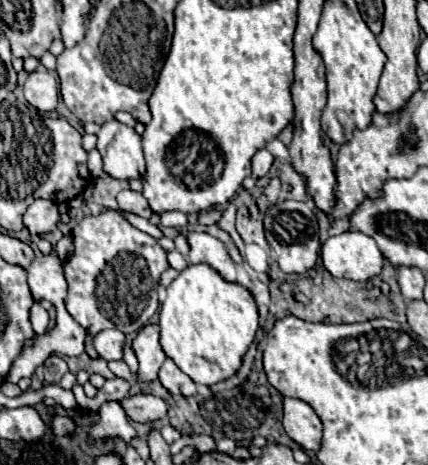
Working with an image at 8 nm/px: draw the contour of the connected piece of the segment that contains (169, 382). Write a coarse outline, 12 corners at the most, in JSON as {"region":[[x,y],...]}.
{"region":[[166,359],[160,383],[172,395],[194,397],[194,381],[182,373],[172,359]]}

